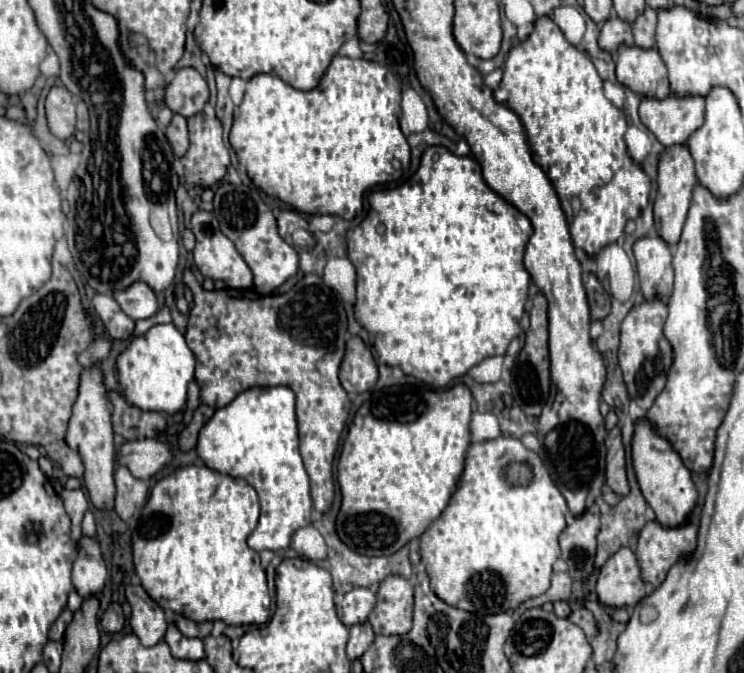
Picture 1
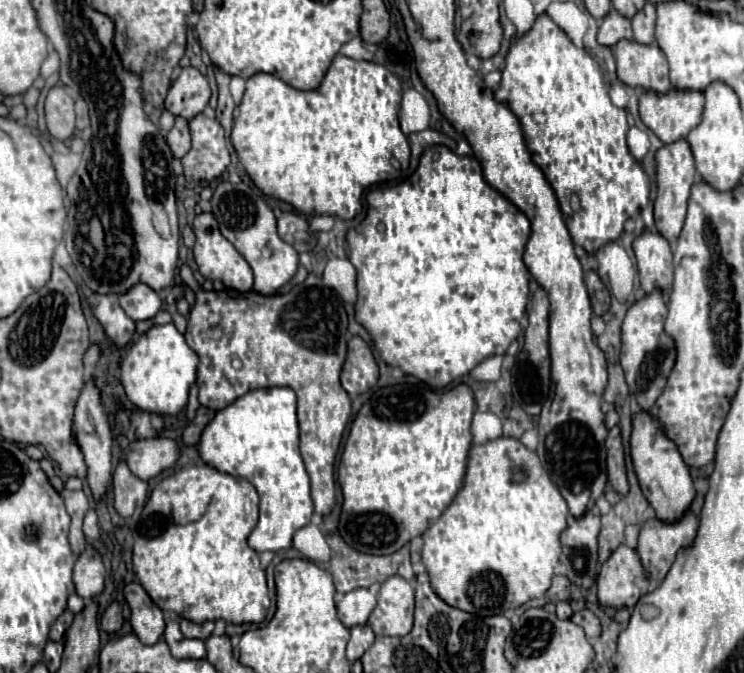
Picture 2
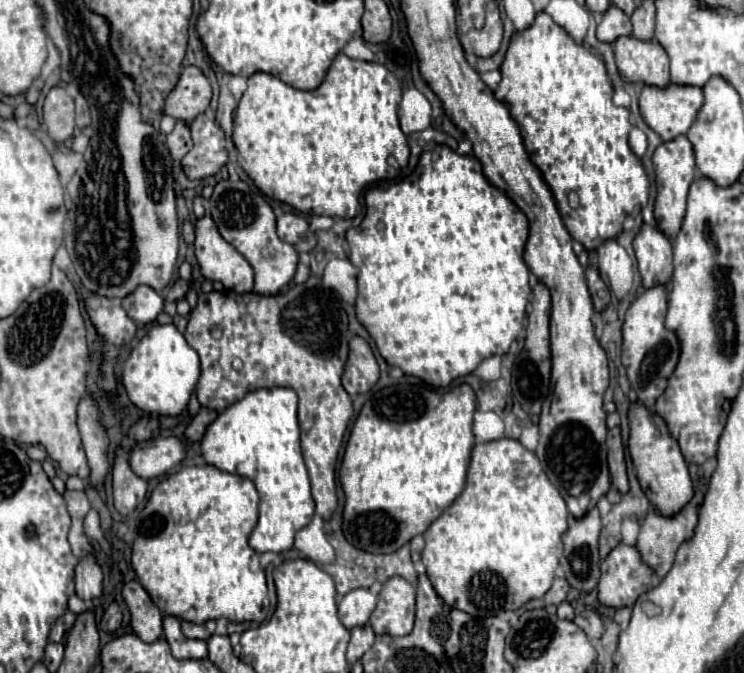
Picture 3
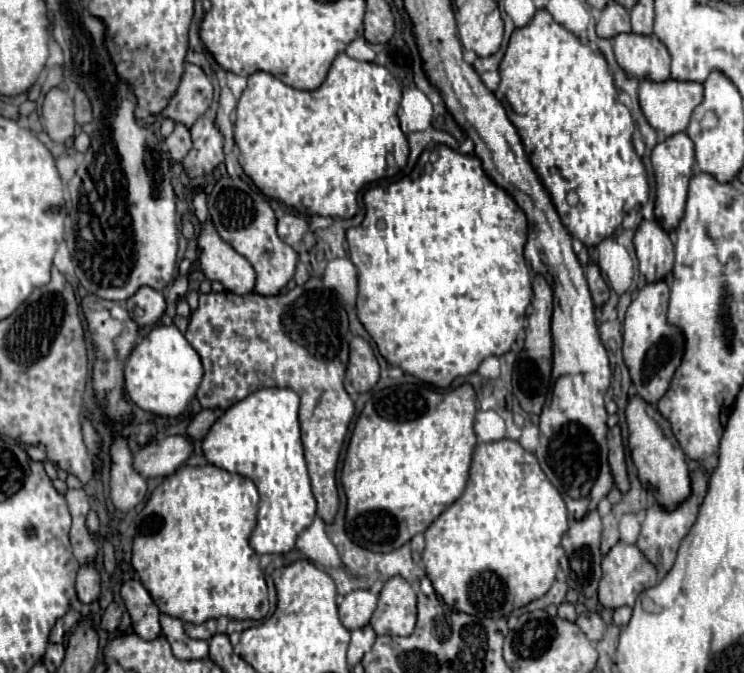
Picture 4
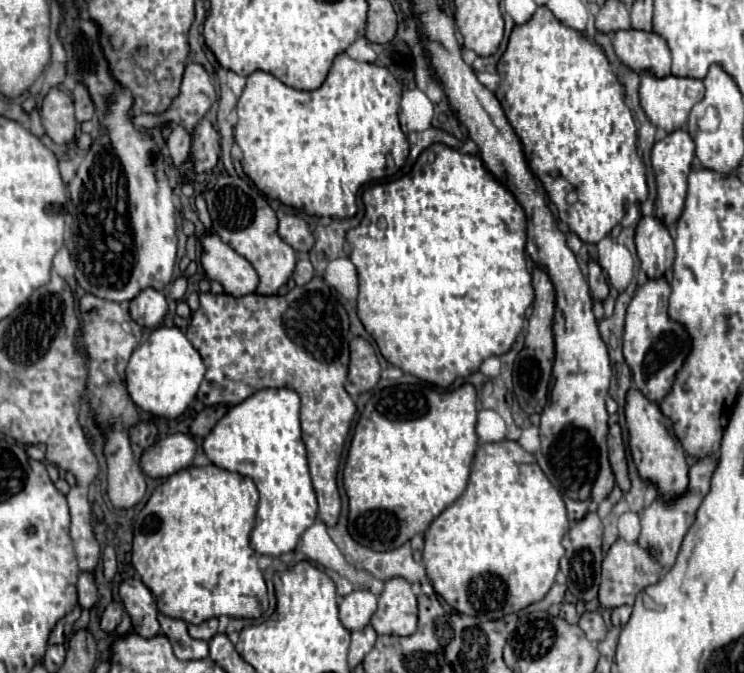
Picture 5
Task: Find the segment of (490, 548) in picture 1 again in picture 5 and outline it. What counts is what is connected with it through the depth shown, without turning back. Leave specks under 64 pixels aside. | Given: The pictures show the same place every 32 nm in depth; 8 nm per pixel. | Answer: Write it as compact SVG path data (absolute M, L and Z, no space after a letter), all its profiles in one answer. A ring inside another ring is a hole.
M502 440L502 442L492 442L492 444L482 444L478 446L476 454L474 454L474 462L472 462L472 472L470 472L470 480L468 480L468 488L466 492L452 504L448 506L432 524L430 528L424 532L424 552L422 552L422 560L426 566L426 574L432 580L434 590L446 600L446 604L450 604L454 610L458 610L460 614L470 614L470 616L478 616L478 614L488 614L490 618L502 618L508 612L518 612L522 608L526 608L532 602L538 602L546 596L546 592L552 588L556 572L558 572L558 562L564 556L564 548L562 548L562 536L568 532L568 518L566 518L566 506L564 500L560 498L560 492L548 482L546 474L540 470L534 454L526 452L518 442L512 440Z

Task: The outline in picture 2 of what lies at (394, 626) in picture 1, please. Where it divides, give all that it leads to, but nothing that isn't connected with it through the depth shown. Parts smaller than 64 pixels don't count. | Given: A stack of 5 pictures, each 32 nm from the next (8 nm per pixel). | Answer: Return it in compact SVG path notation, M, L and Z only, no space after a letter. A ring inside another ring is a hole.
M388 578L378 592L378 606L370 614L374 634L406 636L412 630L414 586L404 578Z

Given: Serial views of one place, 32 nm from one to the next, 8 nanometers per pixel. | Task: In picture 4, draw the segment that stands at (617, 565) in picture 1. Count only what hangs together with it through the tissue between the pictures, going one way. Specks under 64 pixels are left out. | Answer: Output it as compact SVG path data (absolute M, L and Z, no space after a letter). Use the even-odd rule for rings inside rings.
M618 542L602 560L602 580L598 588L598 598L604 608L620 608L620 606L634 606L640 592L648 586L656 586L658 572L656 568L644 558L644 554L634 544Z

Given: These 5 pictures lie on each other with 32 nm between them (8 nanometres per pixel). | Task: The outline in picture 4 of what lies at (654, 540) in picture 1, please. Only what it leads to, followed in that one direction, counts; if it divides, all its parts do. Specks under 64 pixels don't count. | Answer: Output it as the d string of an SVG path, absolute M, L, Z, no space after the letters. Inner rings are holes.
M700 468L700 470L696 470L696 474L692 478L692 496L678 510L666 512L658 504L652 504L646 510L646 514L642 518L642 530L640 530L640 536L638 536L636 546L642 550L642 554L648 558L648 562L652 562L658 568L658 574L660 576L664 576L672 568L674 558L676 558L676 550L678 550L680 542L688 536L688 530L694 526L696 514L698 514L698 506L704 500L706 488L708 488L708 480L706 480L704 470Z

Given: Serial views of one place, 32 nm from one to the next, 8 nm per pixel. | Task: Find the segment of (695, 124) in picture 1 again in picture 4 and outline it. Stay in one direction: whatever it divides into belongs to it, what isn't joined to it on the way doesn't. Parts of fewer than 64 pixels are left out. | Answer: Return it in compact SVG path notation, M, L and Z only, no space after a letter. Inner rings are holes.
M642 80L638 94L640 94L640 108L642 108L648 124L656 132L664 134L664 138L670 138L688 128L688 122L692 120L692 110L696 110L696 106L702 102L704 88L702 88L702 84L694 84L694 82L666 80L662 84L656 84L650 80Z

